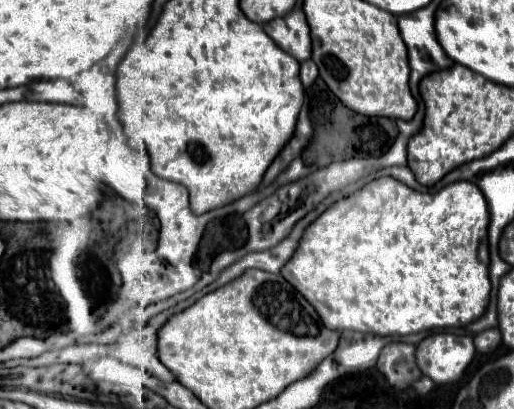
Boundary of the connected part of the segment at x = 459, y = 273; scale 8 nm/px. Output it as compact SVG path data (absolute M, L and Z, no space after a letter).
M377 178L369 184L365 184L355 194L335 202L329 206L319 218L315 218L303 232L299 246L293 254L293 258L281 268L281 276L301 294L309 304L315 306L321 322L329 330L355 330L355 332L369 332L377 336L405 336L405 334L417 334L427 332L433 328L455 328L465 326L473 320L477 320L489 302L489 248L487 248L487 236L485 228L489 222L489 210L485 204L485 198L481 196L481 190L475 184L469 182L453 182L441 188L435 194L423 194L415 192L409 186L401 184L395 178Z

